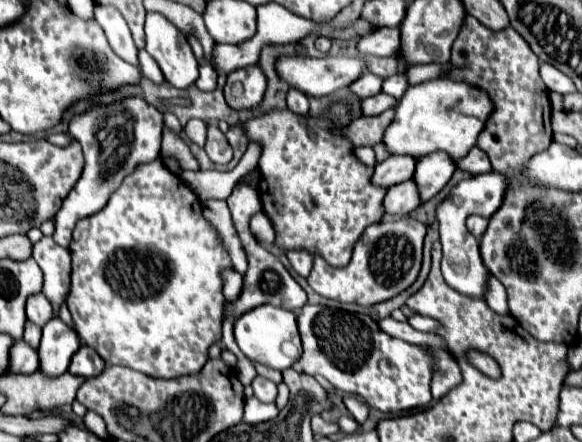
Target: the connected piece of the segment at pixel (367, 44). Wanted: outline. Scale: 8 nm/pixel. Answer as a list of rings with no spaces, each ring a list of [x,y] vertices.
[[[378,29],[376,33],[364,35],[358,39],[356,49],[362,55],[380,55],[380,57],[394,57],[400,49],[400,29]]]

